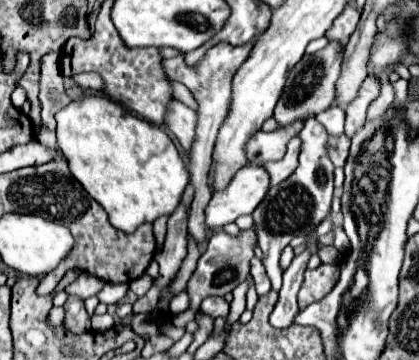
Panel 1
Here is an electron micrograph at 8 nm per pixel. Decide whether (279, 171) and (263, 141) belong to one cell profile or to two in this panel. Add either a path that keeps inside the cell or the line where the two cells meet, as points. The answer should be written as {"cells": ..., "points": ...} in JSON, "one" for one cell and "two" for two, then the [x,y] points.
{"cells":"two","points":[[263,165],[271,161],[281,160],[286,153],[290,140],[299,137]]}

